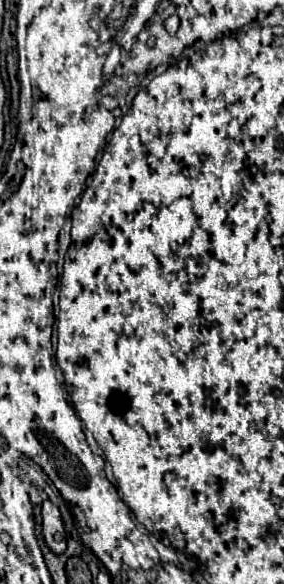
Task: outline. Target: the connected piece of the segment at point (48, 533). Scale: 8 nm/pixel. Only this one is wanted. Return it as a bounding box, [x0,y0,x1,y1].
[43,500,65,554]

